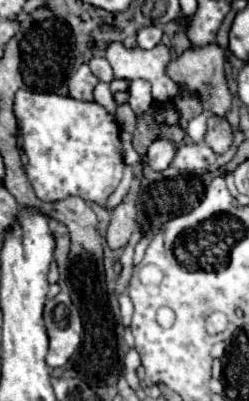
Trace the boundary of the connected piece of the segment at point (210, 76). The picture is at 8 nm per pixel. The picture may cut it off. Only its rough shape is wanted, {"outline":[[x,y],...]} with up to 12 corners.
{"outline":[[217,43],[183,51],[167,69],[225,117],[231,91]]}

